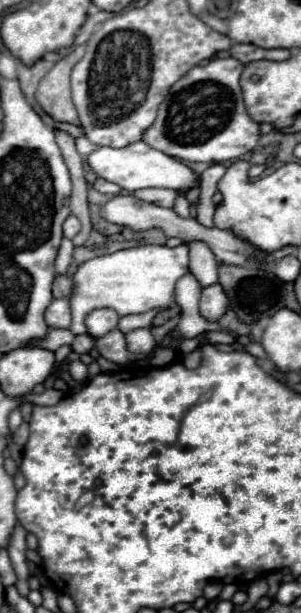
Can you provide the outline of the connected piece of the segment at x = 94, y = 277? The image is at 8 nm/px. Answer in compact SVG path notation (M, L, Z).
M181 244L177 248L169 248L169 246L135 246L129 250L119 250L107 256L99 256L93 258L85 264L79 266L79 270L75 272L75 294L69 298L71 304L72 323L70 330L79 336L85 334L85 316L87 312L95 310L95 308L113 308L119 316L129 316L129 314L143 314L149 310L167 310L173 302L175 302L175 284L181 276L189 274L189 246Z

